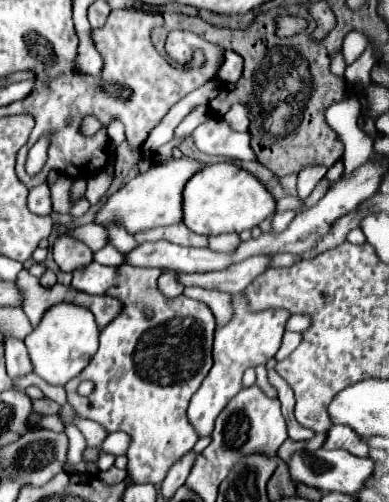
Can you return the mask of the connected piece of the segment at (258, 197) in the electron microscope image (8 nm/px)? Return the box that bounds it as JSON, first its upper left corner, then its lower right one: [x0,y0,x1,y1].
[182,163,276,235]

